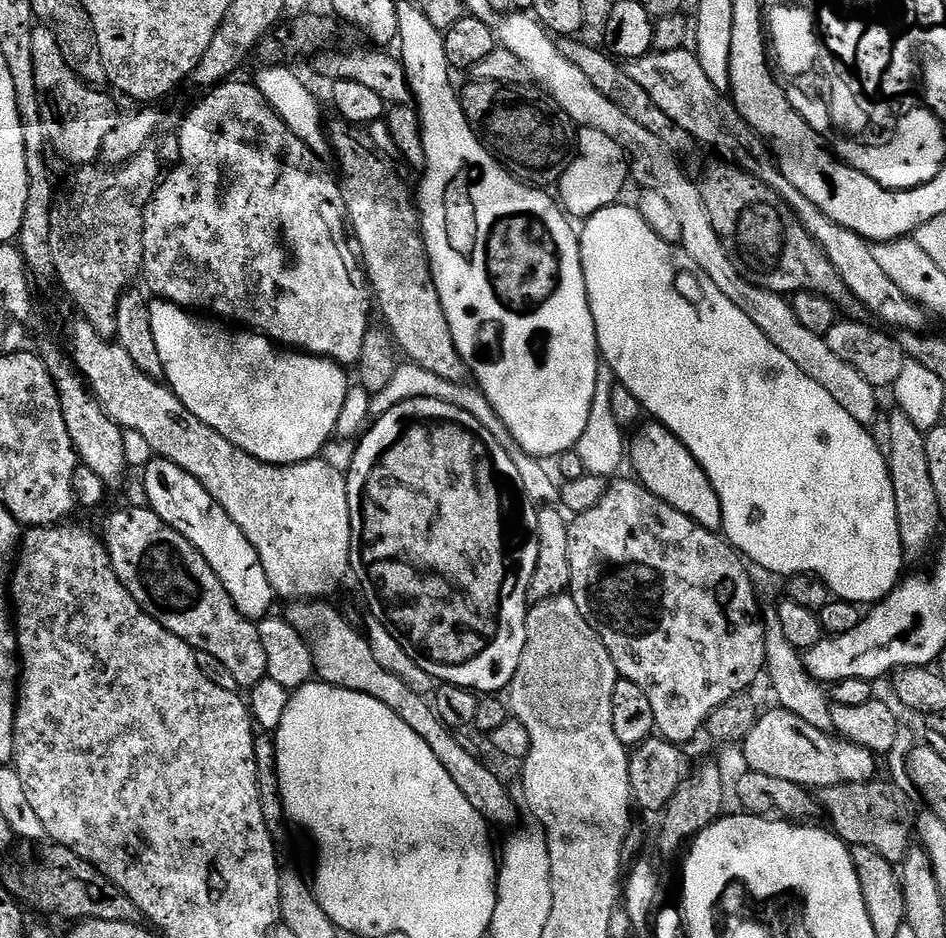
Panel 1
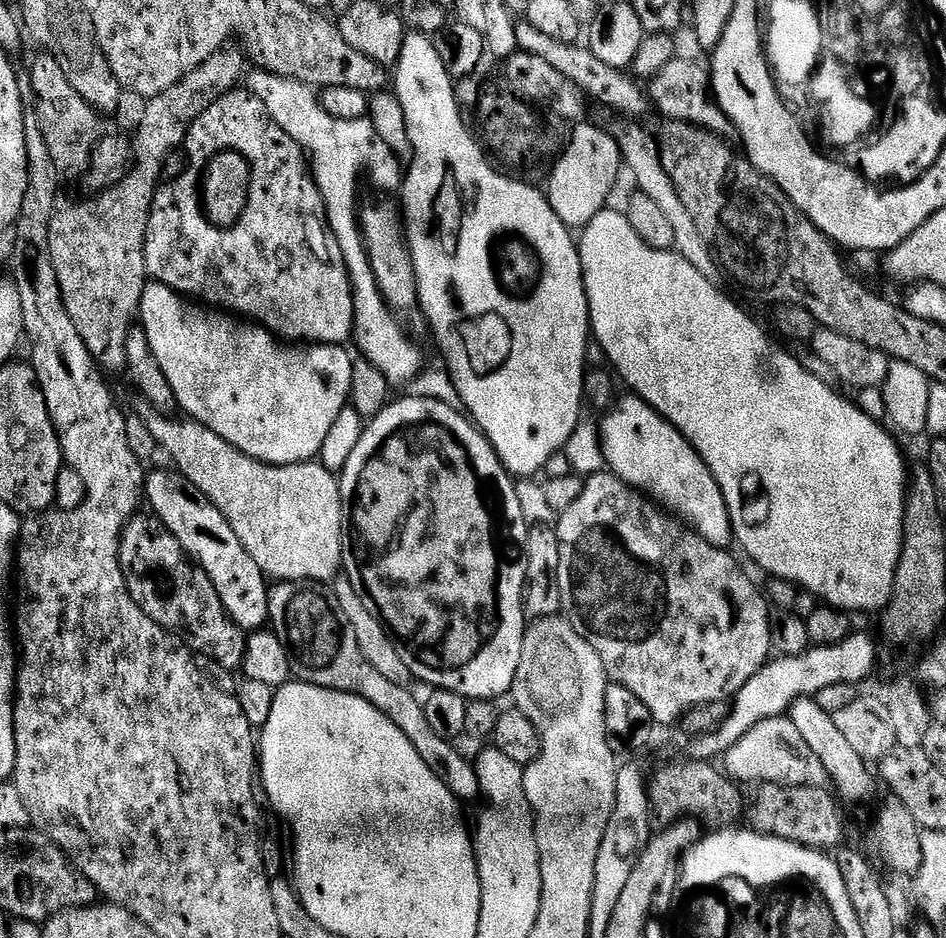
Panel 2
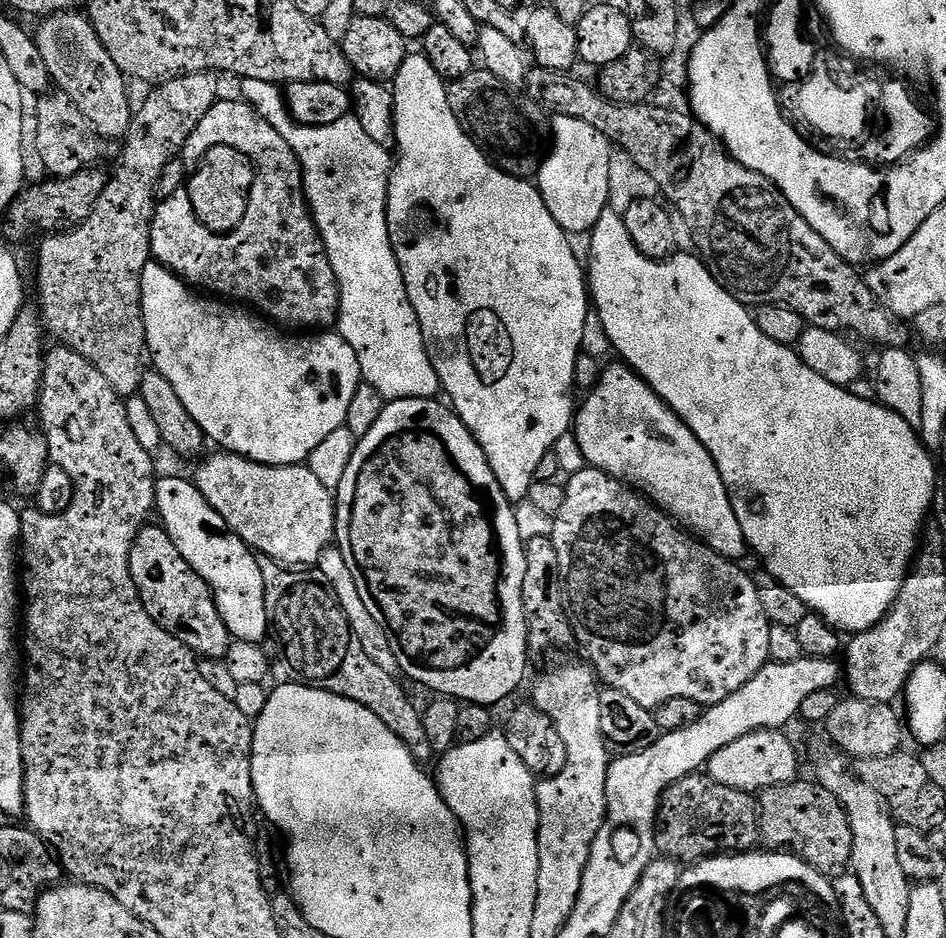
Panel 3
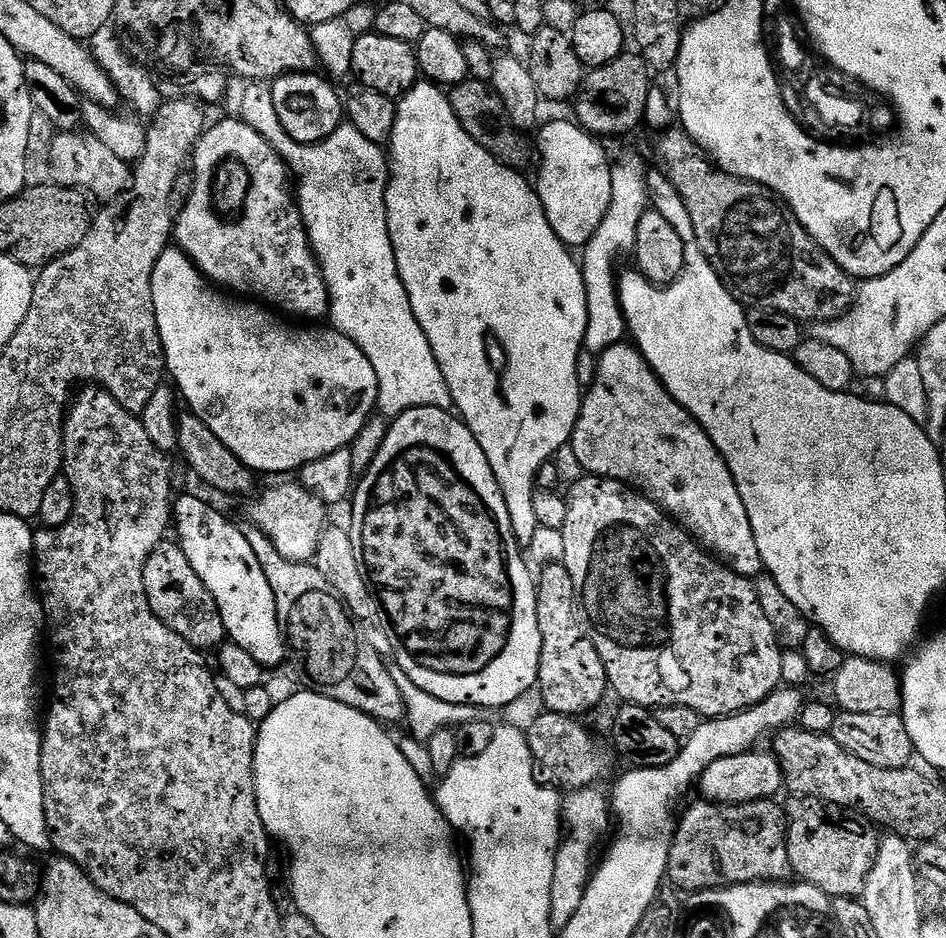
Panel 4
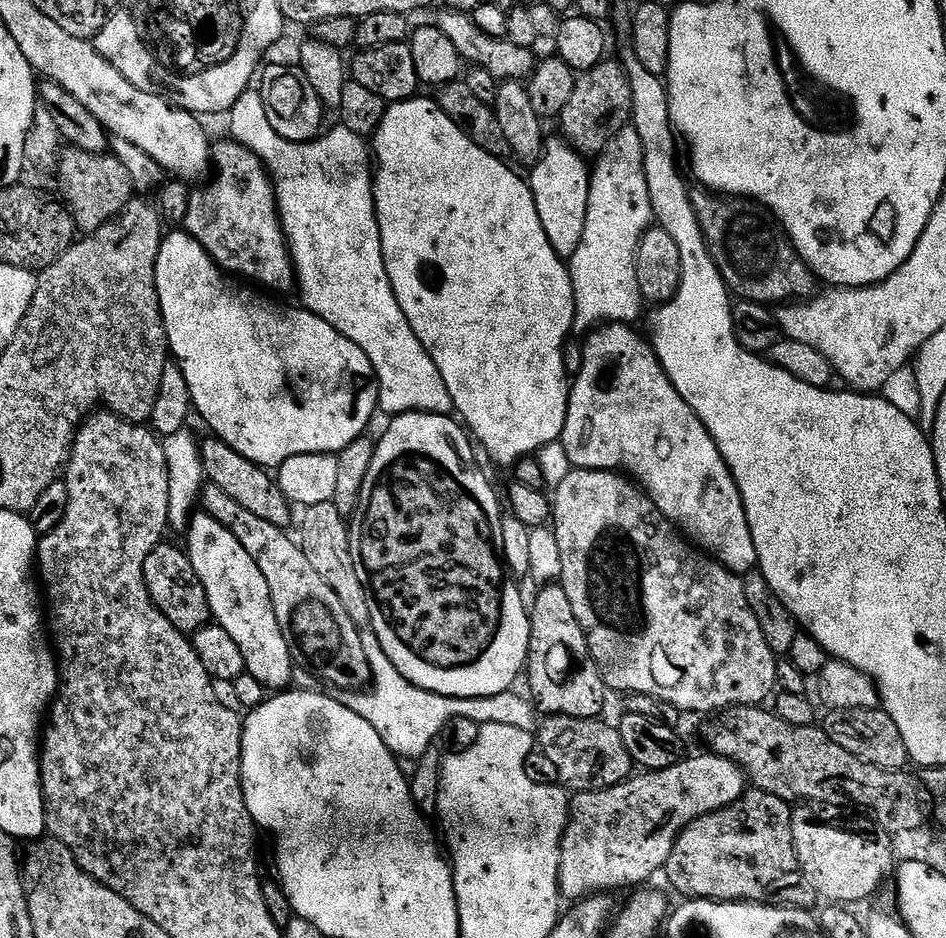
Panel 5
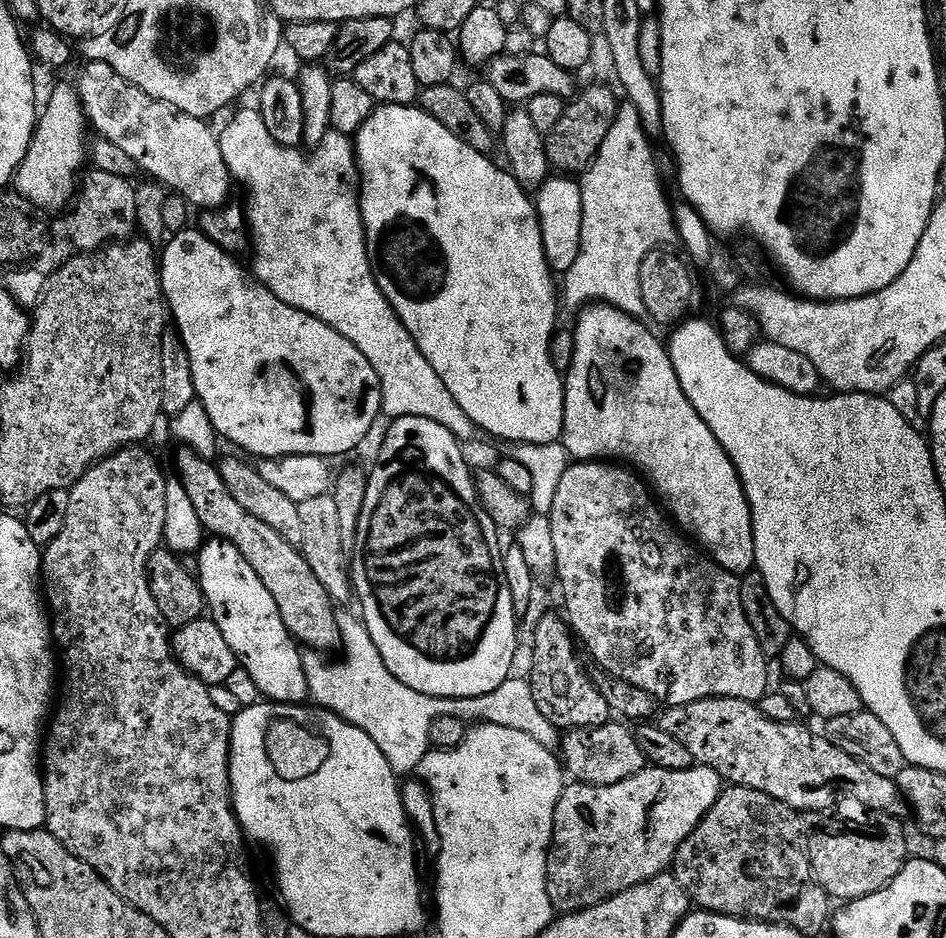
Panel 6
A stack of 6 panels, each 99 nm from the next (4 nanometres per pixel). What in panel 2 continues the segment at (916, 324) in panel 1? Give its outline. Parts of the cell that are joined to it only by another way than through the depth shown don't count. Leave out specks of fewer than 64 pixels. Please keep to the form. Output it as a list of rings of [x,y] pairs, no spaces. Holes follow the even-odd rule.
[[[677,58],[671,60],[658,75],[652,77],[646,91],[651,103],[661,112],[661,117],[686,122],[698,126],[707,132],[713,132],[716,136],[732,138],[736,136],[736,128],[732,125],[732,119],[720,109],[712,95],[710,72],[707,67],[695,64],[692,60]]]

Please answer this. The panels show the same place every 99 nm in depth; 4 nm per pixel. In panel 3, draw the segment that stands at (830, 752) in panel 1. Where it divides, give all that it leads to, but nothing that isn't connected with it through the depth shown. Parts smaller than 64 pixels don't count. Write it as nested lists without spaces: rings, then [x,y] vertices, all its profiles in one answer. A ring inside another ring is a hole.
[[[780,730],[751,732],[738,742],[730,742],[714,754],[706,765],[707,775],[714,782],[722,782],[722,786],[730,786],[730,790],[742,790],[759,794],[775,784],[793,784],[801,775],[800,756],[792,745],[792,740]]]

